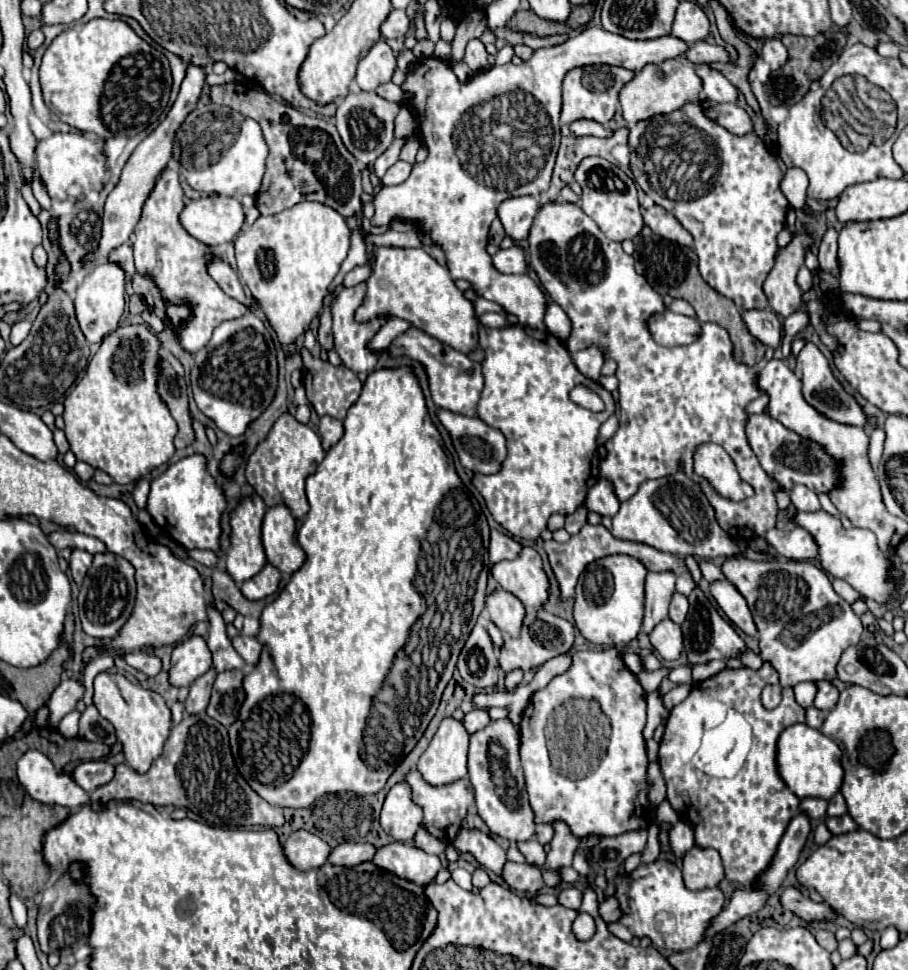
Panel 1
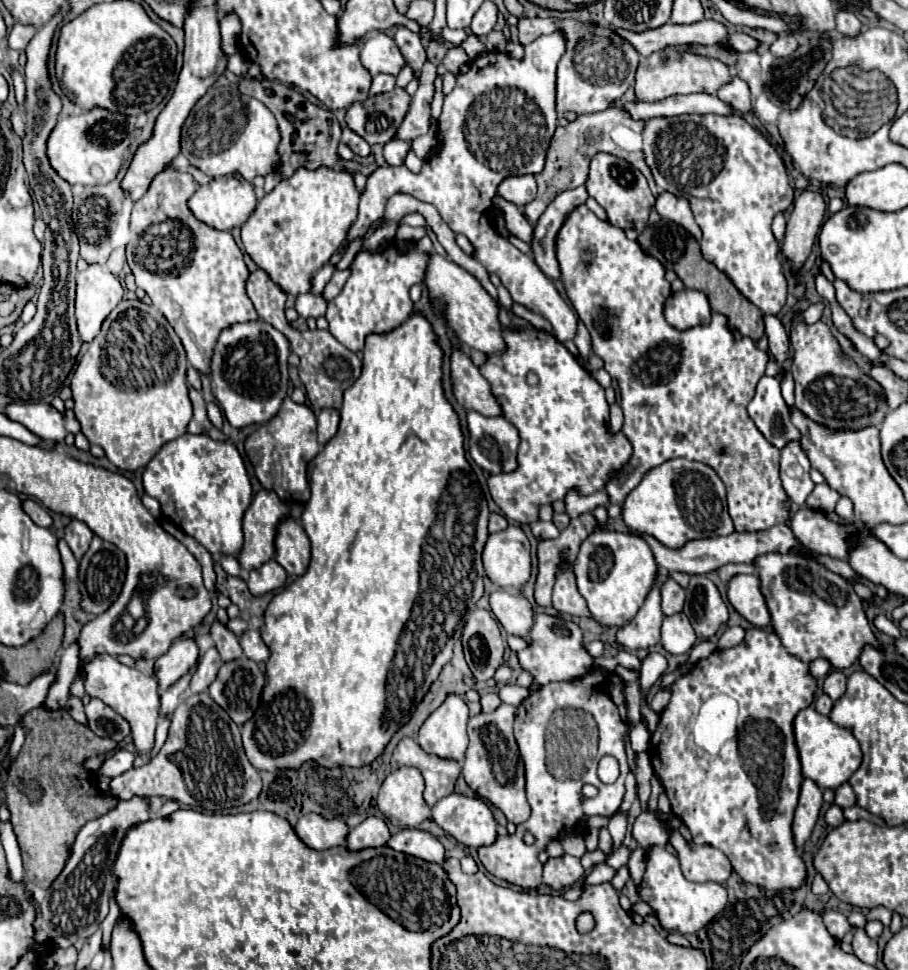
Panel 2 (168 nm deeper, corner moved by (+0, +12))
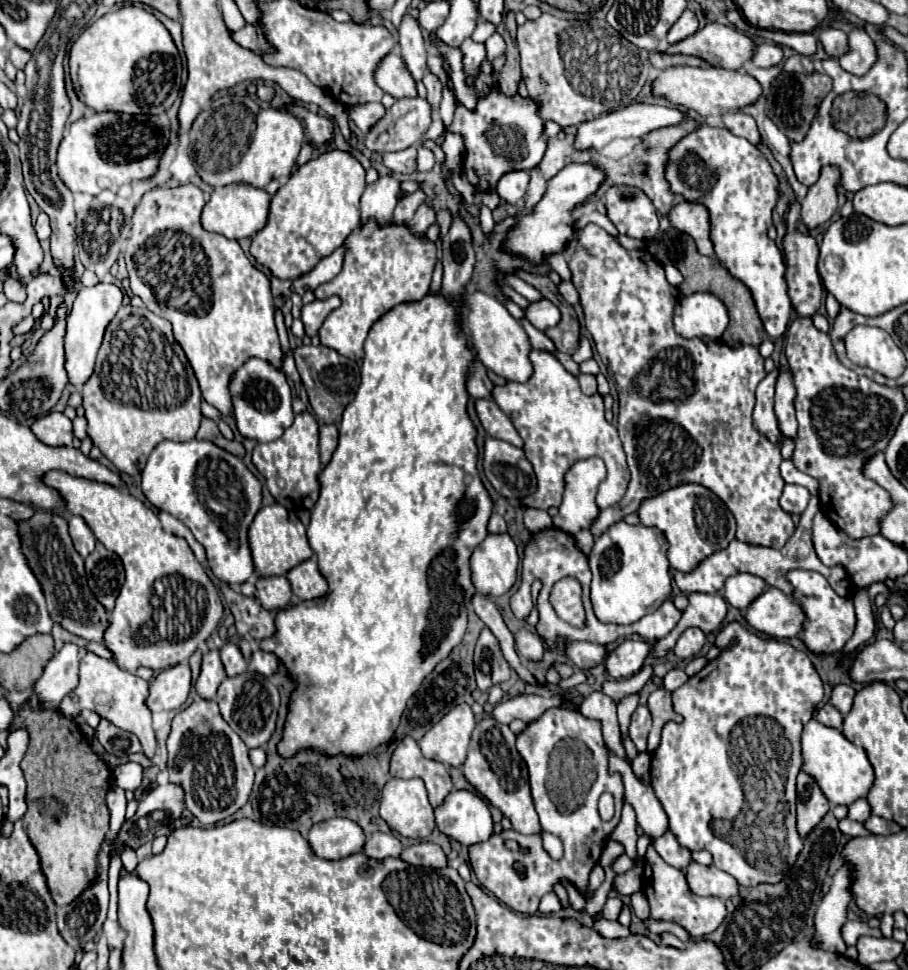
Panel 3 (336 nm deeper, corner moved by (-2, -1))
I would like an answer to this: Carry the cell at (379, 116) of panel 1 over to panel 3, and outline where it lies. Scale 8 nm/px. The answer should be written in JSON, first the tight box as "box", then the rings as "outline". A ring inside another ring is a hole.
{"box":[364,99,430,153],"outline":[[[398,99],[386,115],[364,135],[364,145],[372,153],[402,151],[418,143],[430,127],[430,105],[426,99]]]}

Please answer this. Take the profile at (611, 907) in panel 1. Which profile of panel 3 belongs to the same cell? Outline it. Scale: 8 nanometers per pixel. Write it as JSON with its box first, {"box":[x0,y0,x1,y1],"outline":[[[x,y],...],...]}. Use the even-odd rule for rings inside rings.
{"box":[644,919,690,943],"outline":[[[648,919],[648,921],[644,921],[644,925],[648,927],[648,931],[652,931],[652,933],[666,933],[666,931],[670,931],[670,933],[674,933],[676,937],[680,937],[684,943],[688,943],[690,941],[690,935],[680,927],[680,925],[676,925],[676,923],[672,923],[672,921],[656,921],[656,919]]]}

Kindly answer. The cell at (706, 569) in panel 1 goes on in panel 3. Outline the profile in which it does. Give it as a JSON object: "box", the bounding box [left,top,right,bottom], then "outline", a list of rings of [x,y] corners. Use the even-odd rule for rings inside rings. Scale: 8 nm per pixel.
{"box":[724,573,766,609],"outline":[[[738,573],[728,577],[724,585],[724,597],[730,605],[738,609],[746,609],[752,599],[756,599],[766,589],[766,583],[750,573]]]}

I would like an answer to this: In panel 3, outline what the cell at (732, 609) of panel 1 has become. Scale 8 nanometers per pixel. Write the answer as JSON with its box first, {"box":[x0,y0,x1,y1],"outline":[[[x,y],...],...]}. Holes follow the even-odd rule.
{"box":[742,587,804,639],"outline":[[[768,587],[760,597],[756,597],[756,601],[742,611],[742,617],[756,631],[774,639],[796,637],[804,623],[804,613],[798,603],[776,587]]]}

